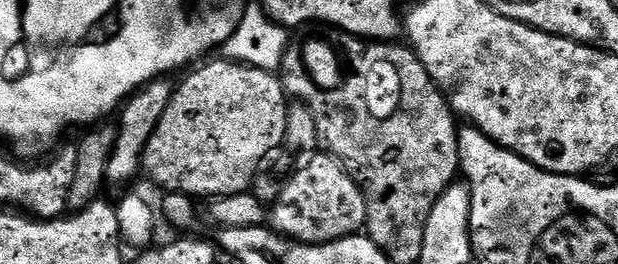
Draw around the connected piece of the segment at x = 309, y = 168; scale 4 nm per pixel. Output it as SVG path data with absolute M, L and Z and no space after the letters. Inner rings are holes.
M324 151L305 161L308 162L285 183L284 190L275 194L270 209L271 228L281 237L301 241L303 245L325 245L327 241L359 234L368 219L368 204L355 177L337 158Z

